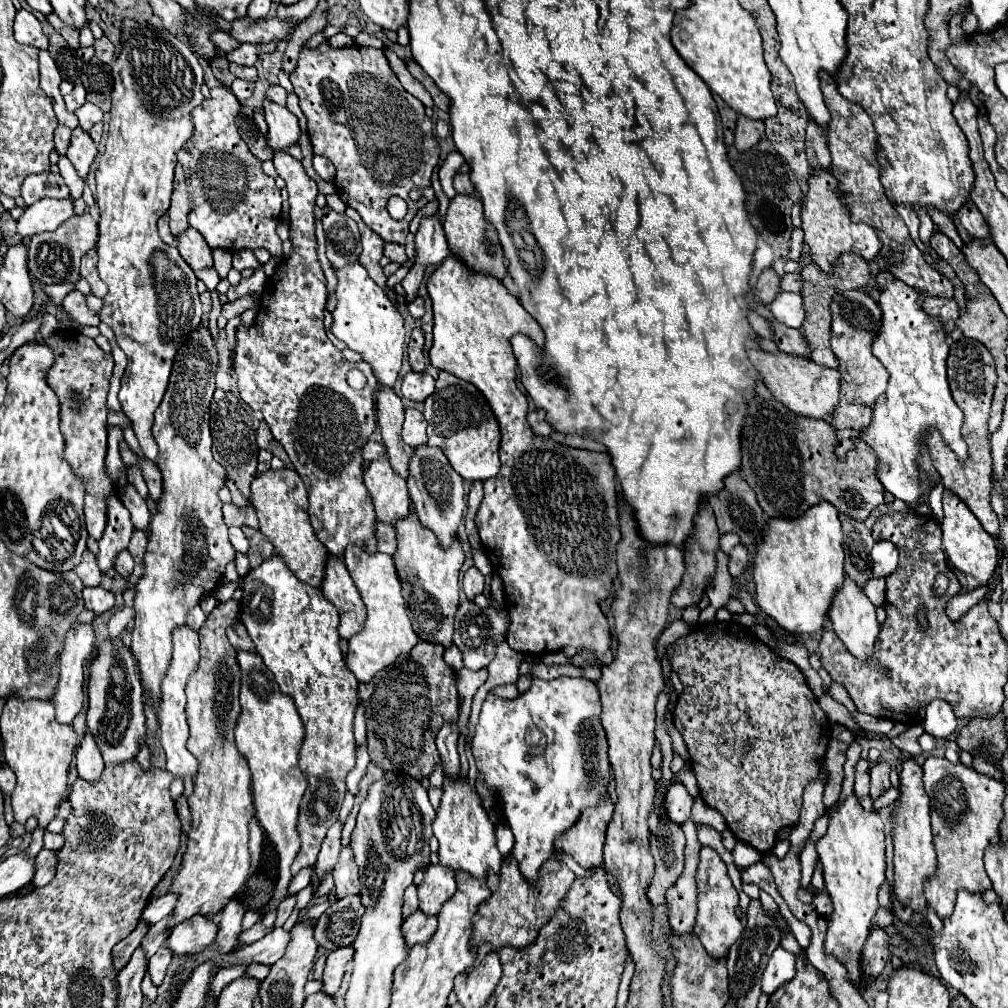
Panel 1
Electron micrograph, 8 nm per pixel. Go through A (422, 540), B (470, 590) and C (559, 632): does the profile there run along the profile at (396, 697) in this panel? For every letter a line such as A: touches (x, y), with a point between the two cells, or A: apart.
A: touches (433, 642)
B: apart
C: apart

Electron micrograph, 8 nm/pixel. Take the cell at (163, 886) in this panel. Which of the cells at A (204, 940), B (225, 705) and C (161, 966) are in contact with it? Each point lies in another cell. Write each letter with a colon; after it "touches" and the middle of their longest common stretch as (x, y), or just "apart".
A: apart
B: touches (179, 864)
C: apart

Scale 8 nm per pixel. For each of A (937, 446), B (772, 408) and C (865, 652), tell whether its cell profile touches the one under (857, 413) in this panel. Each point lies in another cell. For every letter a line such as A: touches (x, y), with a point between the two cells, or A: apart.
A: apart
B: touches (835, 442)
C: apart

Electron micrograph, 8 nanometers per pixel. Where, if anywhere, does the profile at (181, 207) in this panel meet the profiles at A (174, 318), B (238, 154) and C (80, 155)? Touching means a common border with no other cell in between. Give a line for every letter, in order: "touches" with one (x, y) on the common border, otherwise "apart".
A: touches (172, 187)
B: touches (189, 190)
C: apart

